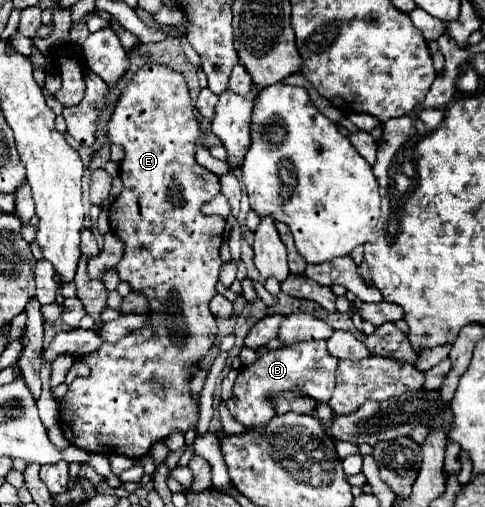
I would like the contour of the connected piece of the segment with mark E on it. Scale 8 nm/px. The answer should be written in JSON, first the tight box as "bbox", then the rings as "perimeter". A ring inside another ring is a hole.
{"bbox":[58,62,226,460],"perimeter":[[[150,62],[150,64],[144,64],[134,76],[132,80],[128,82],[128,86],[124,88],[124,92],[120,94],[116,106],[114,106],[114,112],[108,120],[108,132],[106,132],[106,138],[110,144],[118,144],[124,148],[124,158],[120,162],[120,178],[124,182],[124,190],[122,194],[110,204],[108,212],[110,212],[110,228],[112,232],[124,242],[124,256],[122,260],[118,262],[118,274],[120,274],[120,280],[126,280],[132,290],[140,290],[146,294],[148,302],[150,302],[150,324],[148,328],[140,328],[130,334],[124,336],[122,340],[118,340],[116,343],[104,342],[102,346],[94,354],[86,354],[86,358],[76,358],[74,362],[84,362],[88,368],[90,368],[90,376],[86,378],[76,378],[70,386],[68,386],[68,392],[64,396],[64,404],[60,406],[60,418],[58,418],[58,424],[66,436],[66,440],[86,452],[92,452],[92,454],[104,454],[104,456],[110,456],[110,454],[124,454],[132,460],[138,460],[140,456],[148,454],[150,452],[150,446],[156,442],[156,440],[162,440],[166,438],[172,430],[182,430],[186,432],[190,426],[196,424],[198,420],[198,408],[196,404],[192,402],[190,398],[190,376],[188,374],[188,366],[190,364],[198,364],[200,358],[204,358],[208,354],[208,348],[212,346],[214,338],[218,336],[218,326],[216,326],[216,320],[208,308],[208,302],[212,300],[212,296],[216,294],[216,284],[218,284],[218,270],[222,266],[222,260],[220,260],[220,244],[222,244],[222,232],[224,232],[224,224],[226,220],[222,216],[208,216],[202,212],[202,206],[206,202],[210,202],[218,192],[220,192],[220,182],[218,182],[218,176],[212,174],[210,170],[206,170],[204,166],[200,166],[196,162],[196,146],[200,142],[200,138],[204,136],[204,130],[202,130],[202,124],[196,120],[194,116],[194,108],[190,104],[190,96],[188,96],[188,84],[186,84],[186,78],[182,72],[176,72],[172,66],[166,66],[166,64],[158,64],[158,62]]]}

